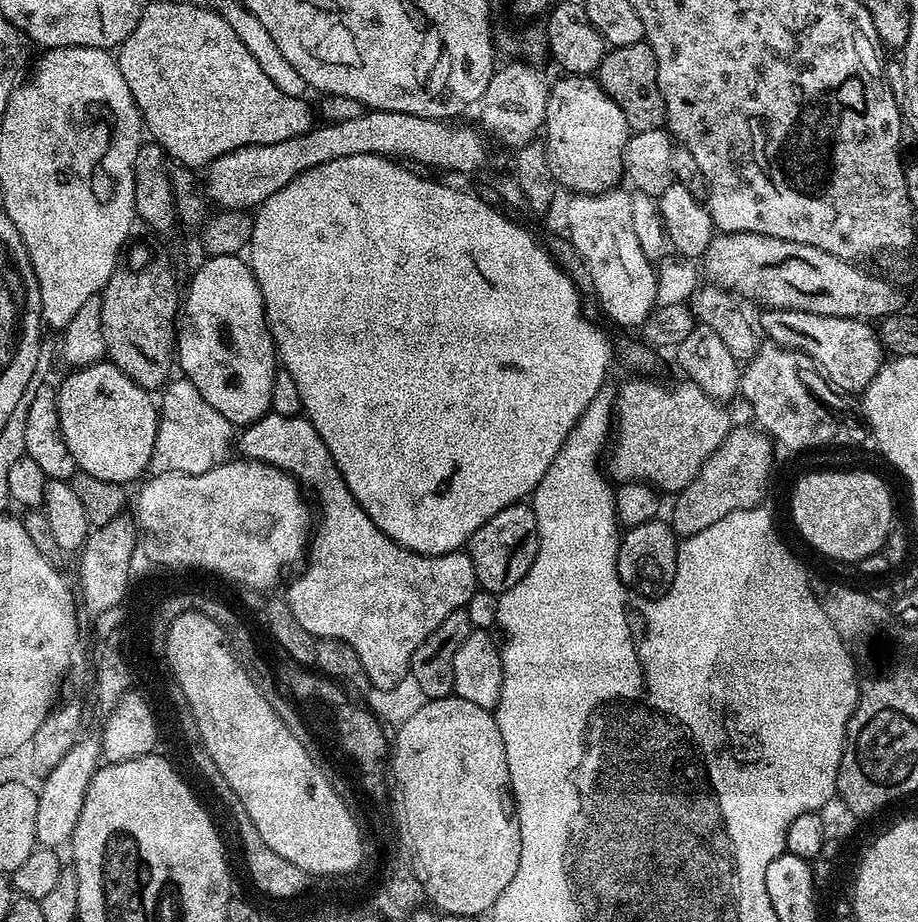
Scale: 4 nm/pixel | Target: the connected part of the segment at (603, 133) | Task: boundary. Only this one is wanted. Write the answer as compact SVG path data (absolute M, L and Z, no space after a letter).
M571 74L561 77L548 89L546 141L553 178L576 194L609 192L624 176L624 147L630 135L626 118L604 93L599 79Z

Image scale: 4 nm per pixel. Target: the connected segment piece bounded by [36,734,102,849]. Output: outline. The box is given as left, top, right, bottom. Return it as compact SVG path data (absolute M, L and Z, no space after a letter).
M81 735L69 753L58 766L44 777L44 785L38 788L38 822L36 823L37 845L45 848L59 849L60 844L67 845L74 834L74 826L78 822L78 814L82 814L82 806L86 802L86 794L96 769L102 764L102 740L99 735Z

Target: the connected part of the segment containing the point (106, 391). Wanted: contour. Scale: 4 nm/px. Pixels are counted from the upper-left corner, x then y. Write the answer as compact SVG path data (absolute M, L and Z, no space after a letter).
M110 362L92 364L67 374L58 384L56 401L62 438L70 454L74 454L77 469L102 478L102 482L131 485L131 480L149 471L155 448L158 408L148 397L149 389L137 386Z

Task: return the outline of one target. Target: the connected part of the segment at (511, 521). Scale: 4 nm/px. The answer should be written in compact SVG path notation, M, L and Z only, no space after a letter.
M531 503L511 504L498 510L494 518L490 518L485 524L478 526L478 530L474 530L466 545L468 557L474 566L477 585L485 592L499 594L522 582L530 566L534 566L539 541L538 522Z

